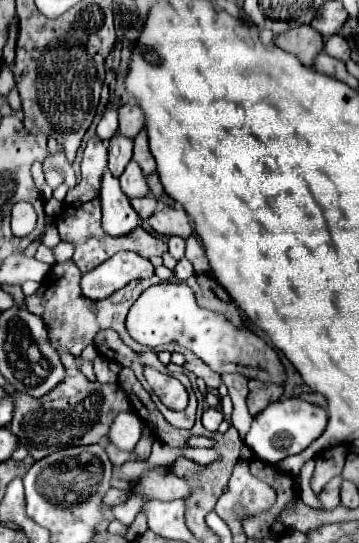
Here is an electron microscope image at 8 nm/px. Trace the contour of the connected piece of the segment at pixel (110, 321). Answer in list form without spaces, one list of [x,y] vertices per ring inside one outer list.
[[[66,260],[66,262],[58,262],[50,268],[50,272],[46,274],[46,278],[42,280],[40,288],[36,294],[28,296],[26,298],[26,308],[30,312],[36,312],[44,318],[46,326],[50,328],[50,338],[52,342],[62,348],[62,350],[70,350],[70,354],[78,356],[88,344],[94,342],[94,336],[100,332],[100,330],[106,330],[106,328],[112,328],[120,334],[120,338],[130,344],[130,348],[134,348],[136,352],[142,352],[142,350],[148,350],[146,346],[140,346],[138,342],[134,342],[128,332],[126,332],[126,326],[122,320],[126,320],[126,314],[130,310],[130,306],[134,304],[134,300],[150,286],[150,284],[158,284],[160,278],[158,276],[152,276],[152,278],[146,278],[146,280],[132,280],[130,284],[126,284],[124,288],[120,288],[118,292],[114,292],[112,296],[104,298],[104,300],[90,300],[86,296],[82,296],[80,292],[80,270],[78,266],[72,262],[72,260]]]

